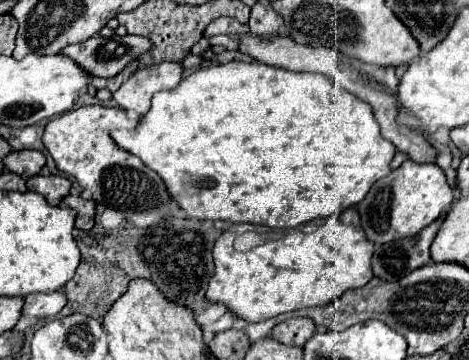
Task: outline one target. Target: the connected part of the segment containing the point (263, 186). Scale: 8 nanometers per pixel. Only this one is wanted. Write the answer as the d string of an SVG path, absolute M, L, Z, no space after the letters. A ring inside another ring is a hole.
M231 61L227 65L211 65L201 67L193 75L185 77L181 85L177 85L171 91L159 91L153 95L151 109L145 117L141 117L137 129L133 131L111 131L113 141L121 145L121 149L141 157L141 161L153 169L169 187L169 193L177 197L181 209L193 217L193 219L225 219L233 223L257 223L267 225L271 229L293 229L301 223L307 223L311 219L319 217L331 217L333 213L341 213L347 207L357 205L371 189L371 185L391 173L391 161L395 157L395 147L391 141L385 141L381 137L379 125L375 121L373 107L365 101L361 101L357 95L341 89L335 81L321 73L297 73L287 71L263 63L243 63L243 61Z

